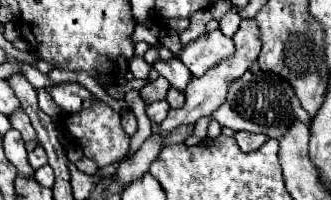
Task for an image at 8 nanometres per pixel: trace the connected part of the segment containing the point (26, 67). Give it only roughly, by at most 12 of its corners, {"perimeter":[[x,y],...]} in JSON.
{"perimeter":[[19,64],[23,76],[39,90],[51,84],[31,64]]}

